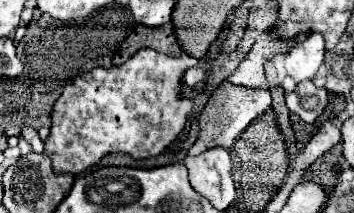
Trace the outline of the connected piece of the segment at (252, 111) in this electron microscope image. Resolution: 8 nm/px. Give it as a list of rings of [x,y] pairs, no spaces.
[[[224,80],[210,96],[208,104],[204,106],[198,122],[200,122],[200,136],[194,142],[194,146],[188,150],[188,156],[198,156],[210,148],[222,146],[222,148],[232,148],[232,144],[240,138],[240,134],[248,128],[248,124],[264,114],[272,106],[272,98],[268,90],[254,90],[246,86],[236,86]]]

